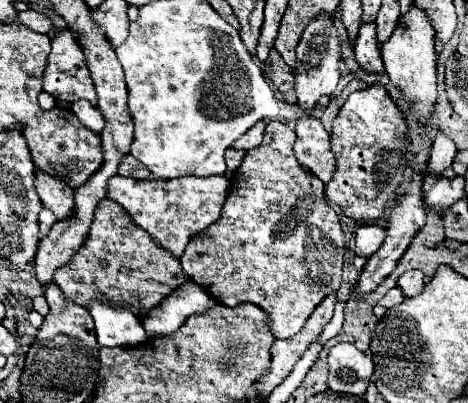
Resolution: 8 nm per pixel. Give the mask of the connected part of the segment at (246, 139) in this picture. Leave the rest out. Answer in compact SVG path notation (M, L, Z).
M264 122L254 124L254 128L250 128L250 132L246 132L246 136L242 136L238 142L234 142L232 148L238 148L238 150L250 150L250 148L256 148L256 146L262 142L264 128L266 128Z

